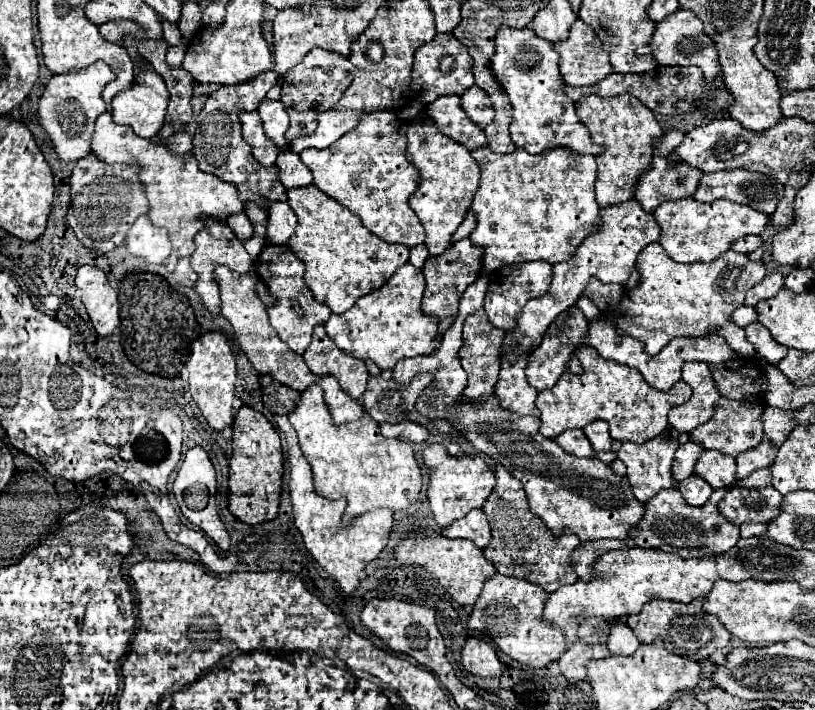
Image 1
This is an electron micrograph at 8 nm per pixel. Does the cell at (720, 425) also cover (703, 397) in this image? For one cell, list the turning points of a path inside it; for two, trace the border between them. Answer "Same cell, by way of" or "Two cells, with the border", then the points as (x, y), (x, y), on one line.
Two cells, with the border (690, 434), (698, 425), (703, 425), (713, 418), (718, 399), (721, 396)

